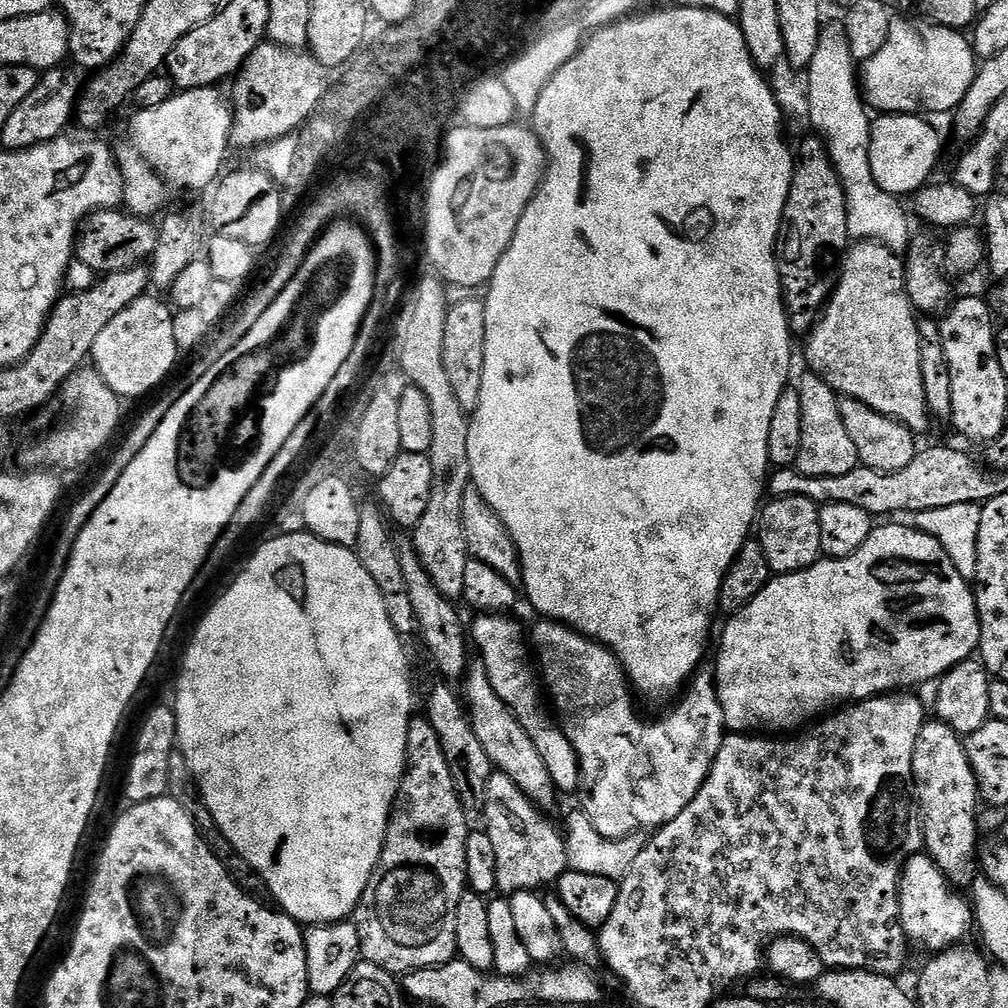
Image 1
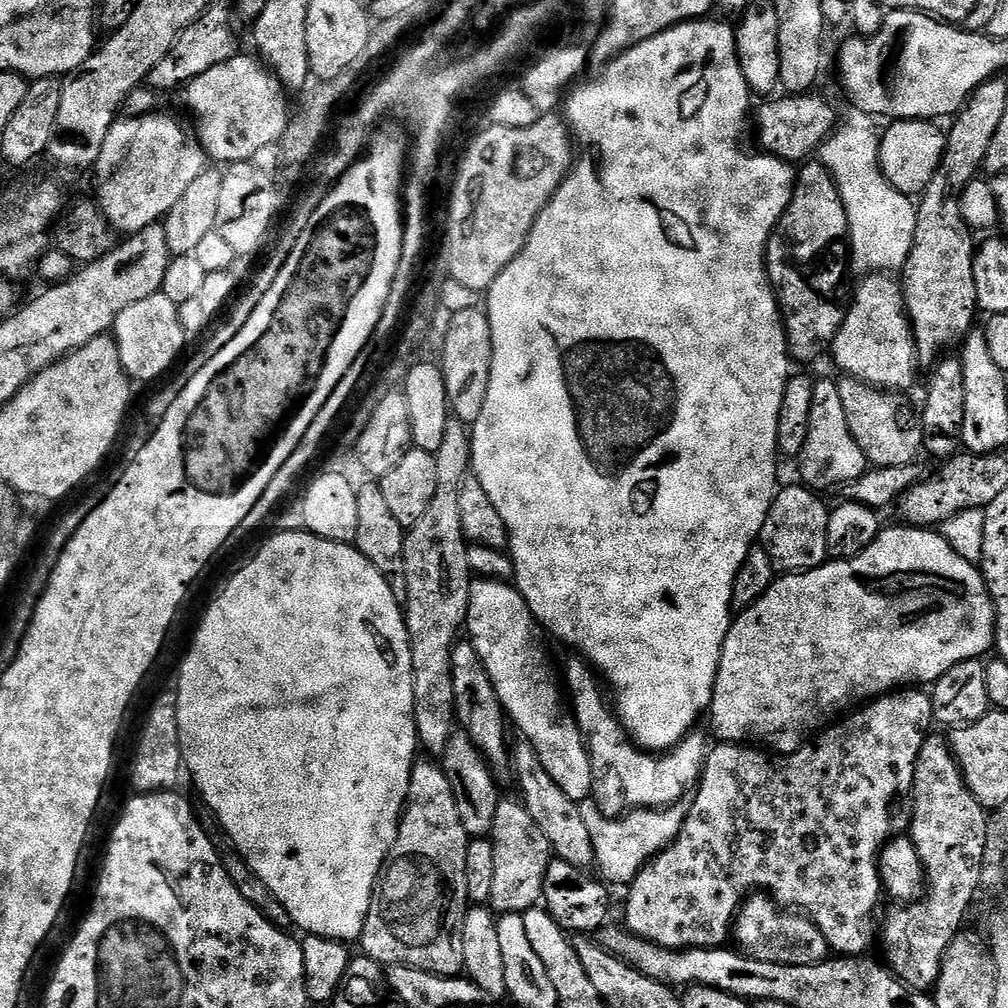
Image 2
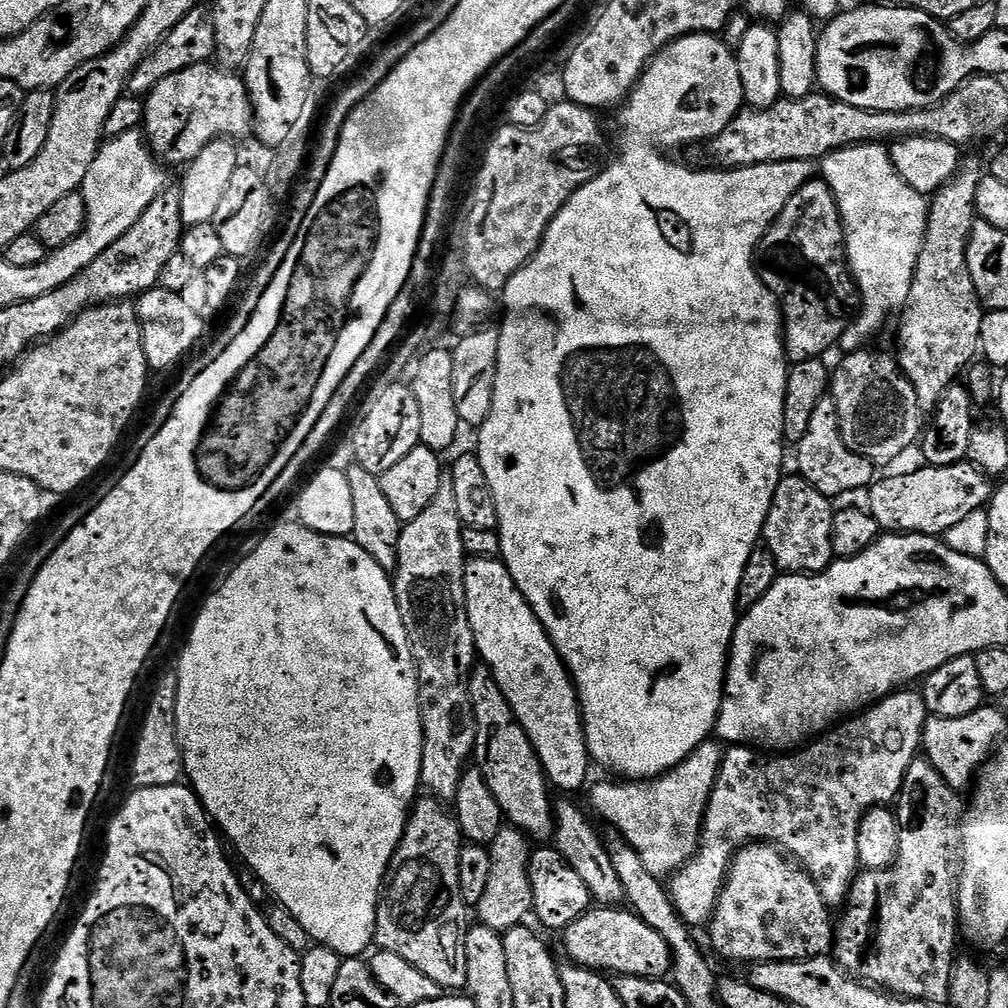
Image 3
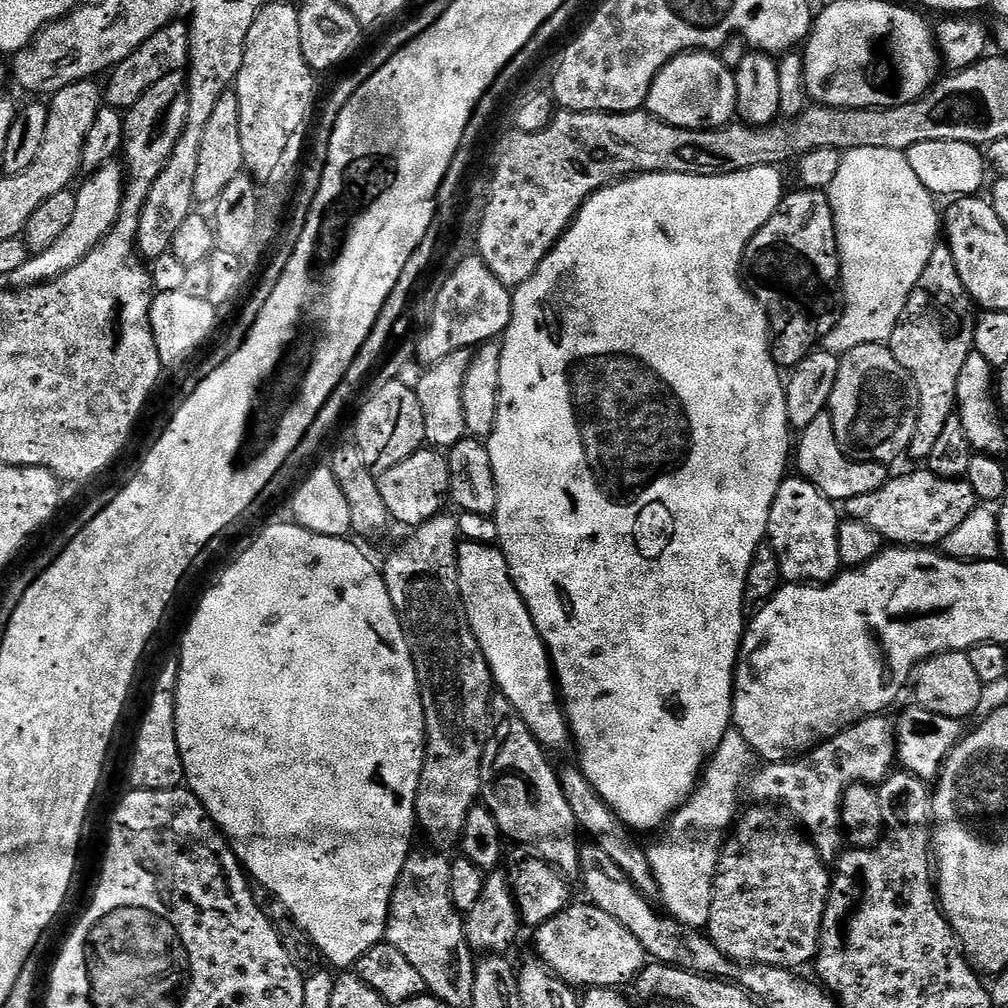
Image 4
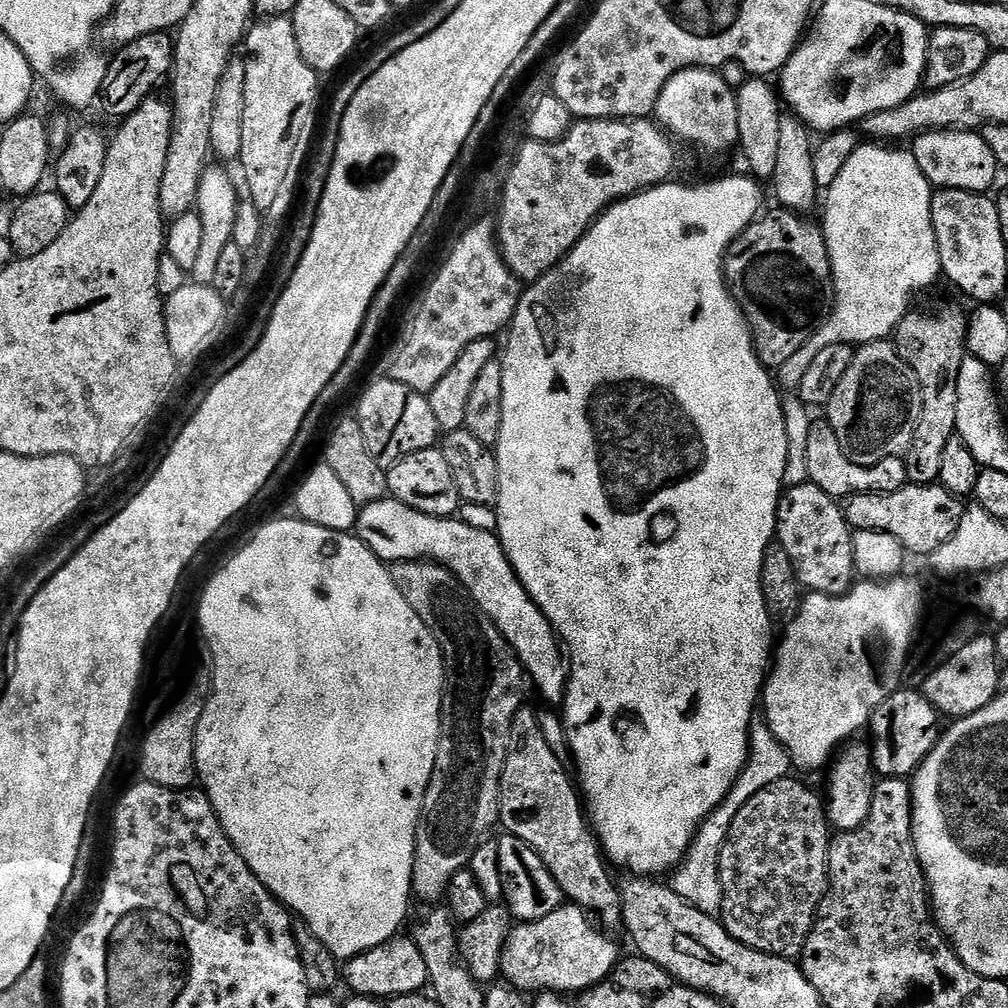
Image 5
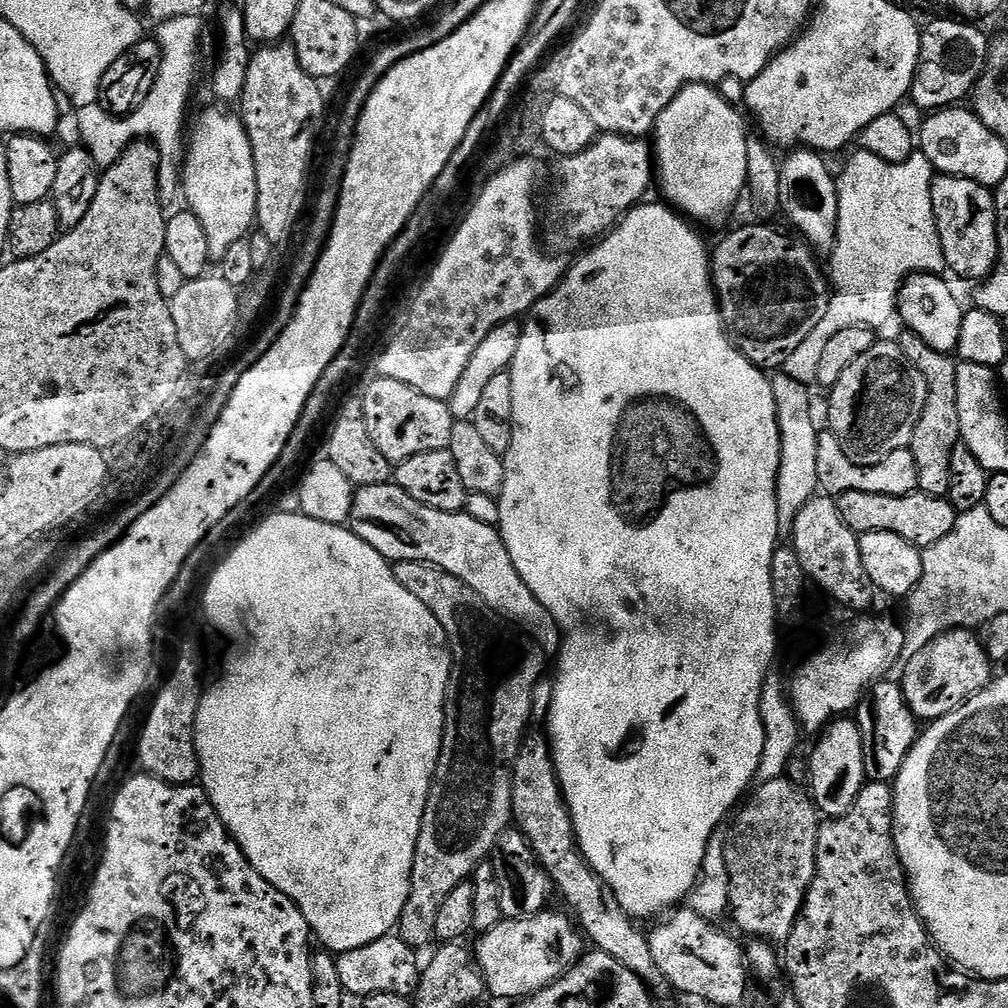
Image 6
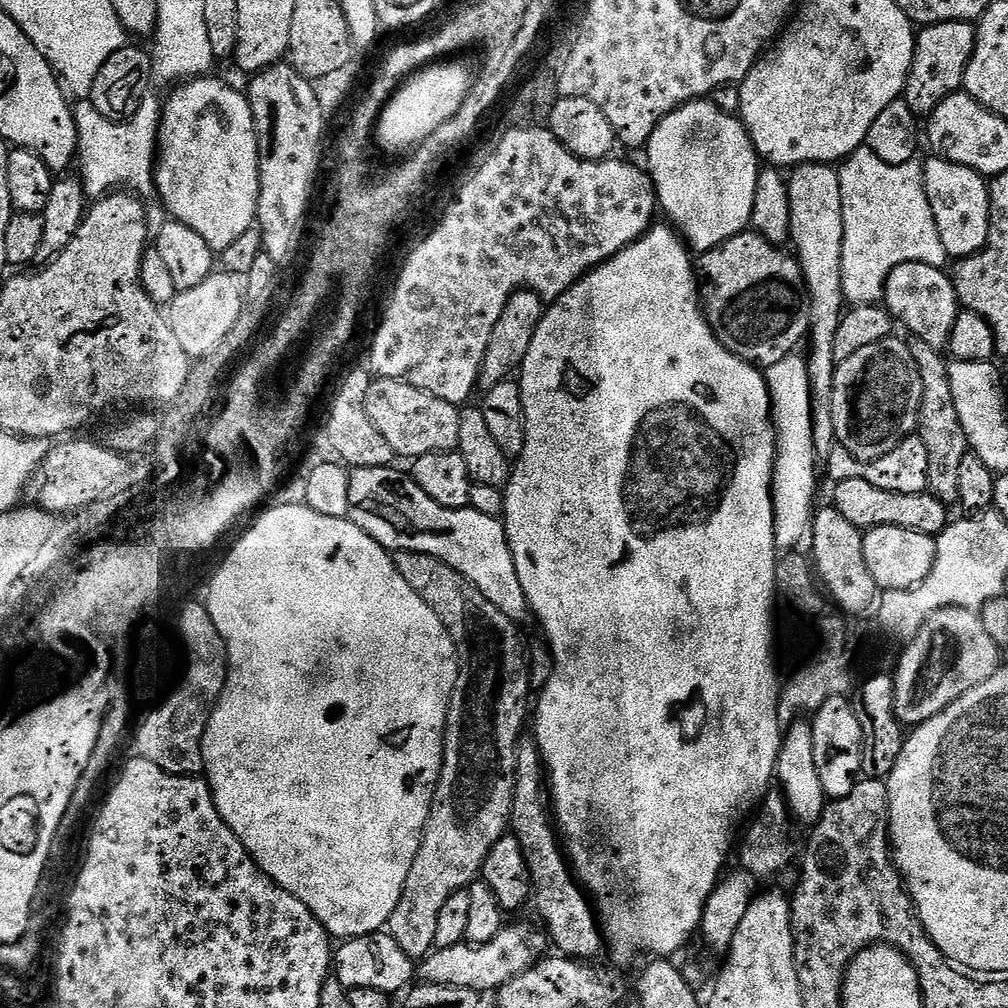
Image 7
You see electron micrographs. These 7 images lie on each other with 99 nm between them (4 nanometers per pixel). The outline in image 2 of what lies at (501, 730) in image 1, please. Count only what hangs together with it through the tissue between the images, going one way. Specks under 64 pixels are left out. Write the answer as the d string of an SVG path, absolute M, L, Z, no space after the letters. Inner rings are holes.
M520 742L517 748L515 745L510 752L510 768L514 776L516 772L516 780L520 783L522 803L552 843L553 853L574 866L591 869L596 862L594 842L590 838L590 829L586 827L586 818L582 818L580 813L580 805L562 794L558 782L554 782L554 778L550 778L550 773L546 771L546 766L542 766L542 758L538 758L534 746L526 742Z

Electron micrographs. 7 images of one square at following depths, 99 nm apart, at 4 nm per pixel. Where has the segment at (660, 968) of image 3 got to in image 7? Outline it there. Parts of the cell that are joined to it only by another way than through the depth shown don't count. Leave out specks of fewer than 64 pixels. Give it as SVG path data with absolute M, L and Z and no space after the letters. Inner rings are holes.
M509 923L497 936L490 938L490 942L485 944L465 942L432 951L419 965L418 976L425 984L462 986L462 990L492 994L506 982L510 982L510 978L533 967L541 959L540 951L544 948L544 942L546 944L543 931L535 932L528 924Z

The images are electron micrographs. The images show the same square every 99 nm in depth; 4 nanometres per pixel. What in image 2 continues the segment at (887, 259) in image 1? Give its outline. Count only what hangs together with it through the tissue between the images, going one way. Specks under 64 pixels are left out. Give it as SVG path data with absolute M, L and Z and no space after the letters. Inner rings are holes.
M868 274L857 288L848 305L848 313L833 338L830 345L830 356L836 359L836 364L841 368L844 376L853 376L855 380L861 380L867 384L873 384L876 388L882 388L889 392L907 393L908 387L916 380L916 340L912 337L912 324L908 320L908 312L904 308L904 294L899 279L888 274Z

